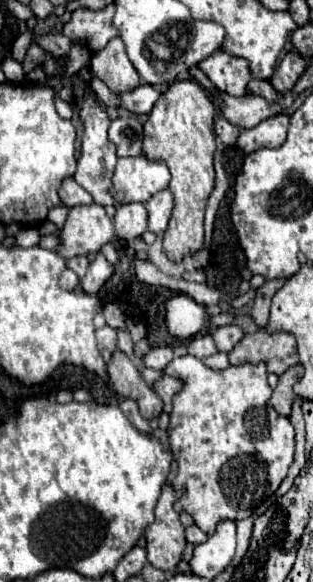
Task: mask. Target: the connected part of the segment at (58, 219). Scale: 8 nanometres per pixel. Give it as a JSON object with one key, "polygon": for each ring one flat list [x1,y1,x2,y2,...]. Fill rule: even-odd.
{"polygon":[[65,205,53,207,53,209,49,211,47,219,49,219,49,221,53,221,53,223,61,229,61,227,63,227,63,223,65,223,65,215,67,215,67,211,69,211,69,207,65,207]]}

